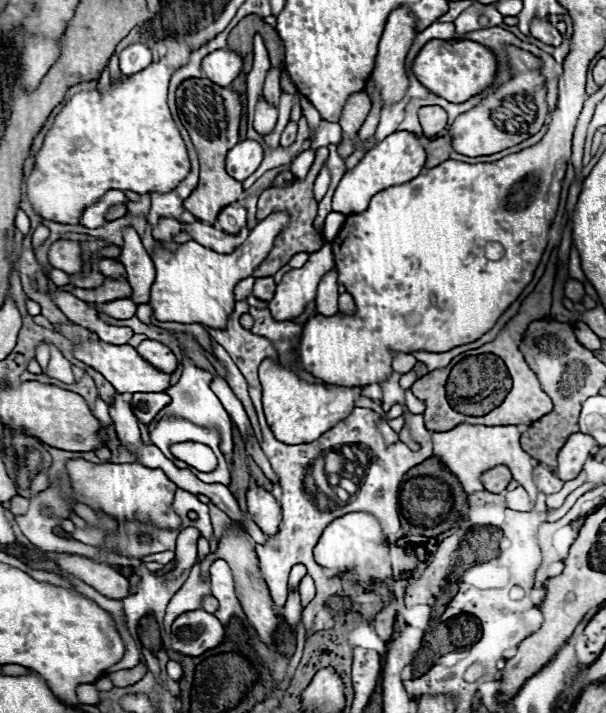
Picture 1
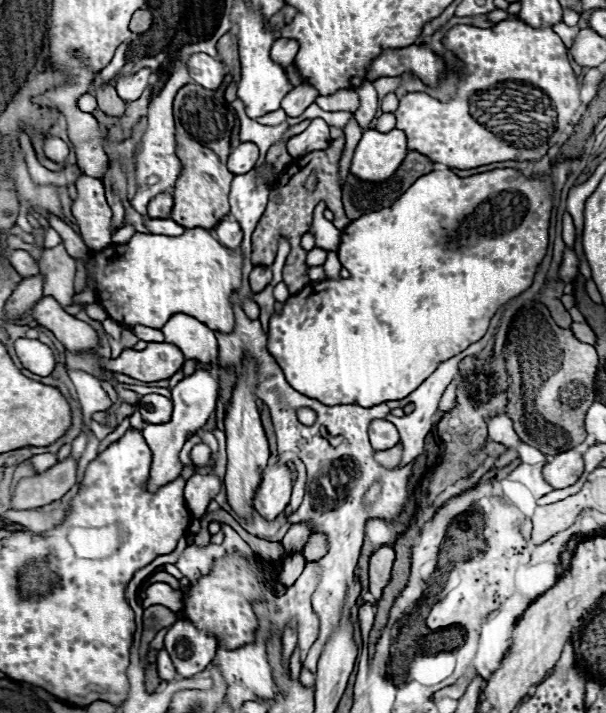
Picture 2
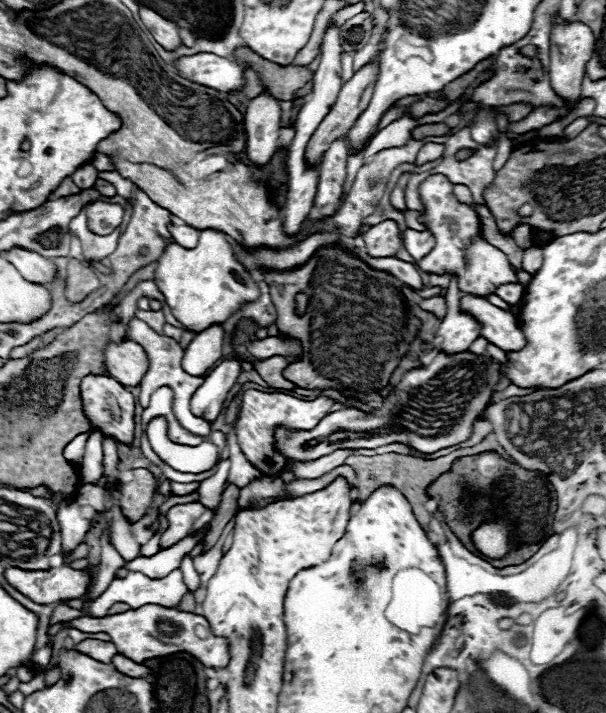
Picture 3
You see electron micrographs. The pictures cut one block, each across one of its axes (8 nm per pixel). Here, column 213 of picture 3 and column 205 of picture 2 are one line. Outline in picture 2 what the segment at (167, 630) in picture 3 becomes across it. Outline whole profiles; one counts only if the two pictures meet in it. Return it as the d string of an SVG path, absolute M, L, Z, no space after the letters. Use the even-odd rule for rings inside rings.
M178 620L170 626L164 650L170 654L176 672L184 678L202 672L214 658L218 640L198 630L190 620Z

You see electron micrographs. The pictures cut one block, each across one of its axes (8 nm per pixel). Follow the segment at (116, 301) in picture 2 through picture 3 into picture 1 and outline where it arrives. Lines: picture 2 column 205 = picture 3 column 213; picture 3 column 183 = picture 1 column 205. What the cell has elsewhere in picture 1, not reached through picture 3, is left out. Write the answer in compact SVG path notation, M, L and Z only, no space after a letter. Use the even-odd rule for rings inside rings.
M286 210L272 212L268 218L260 220L244 244L240 244L232 254L220 254L210 248L200 246L190 240L180 244L176 252L168 252L158 246L152 256L156 266L156 280L150 292L150 306L154 316L162 322L188 322L202 324L210 328L224 328L230 312L234 310L234 286L248 278L268 256L272 244L280 230L284 230L290 222L290 214Z

